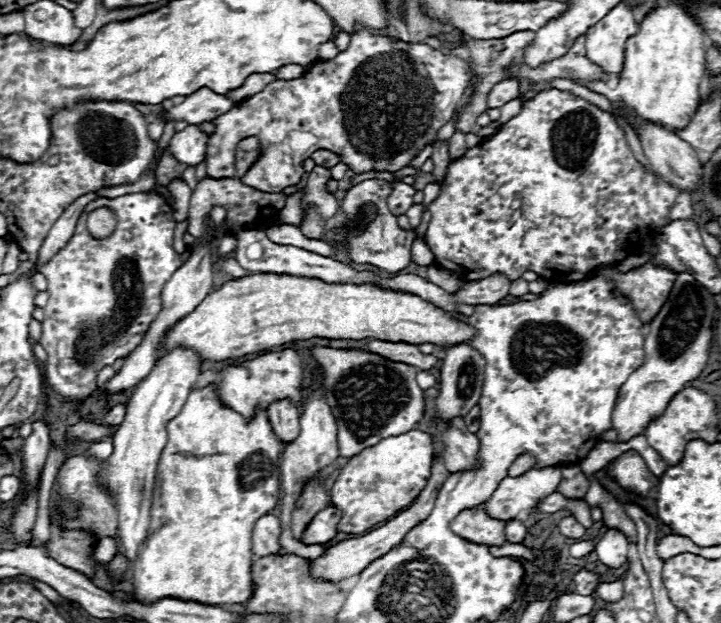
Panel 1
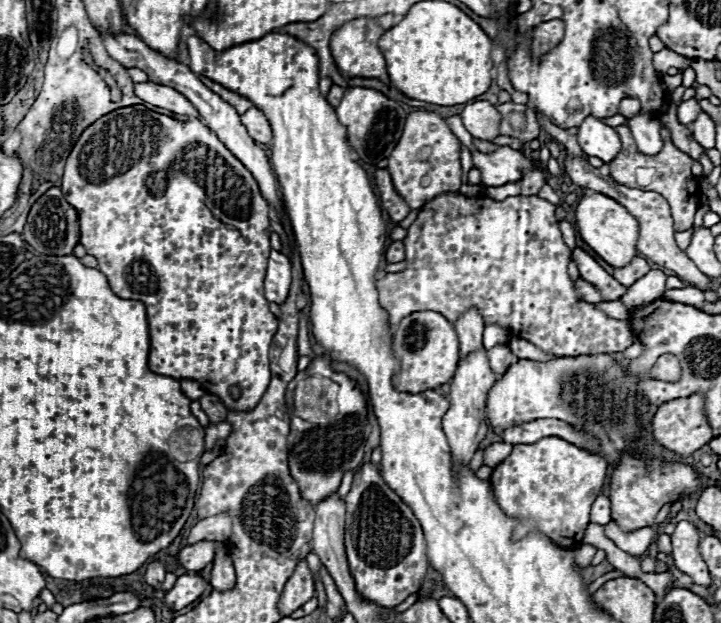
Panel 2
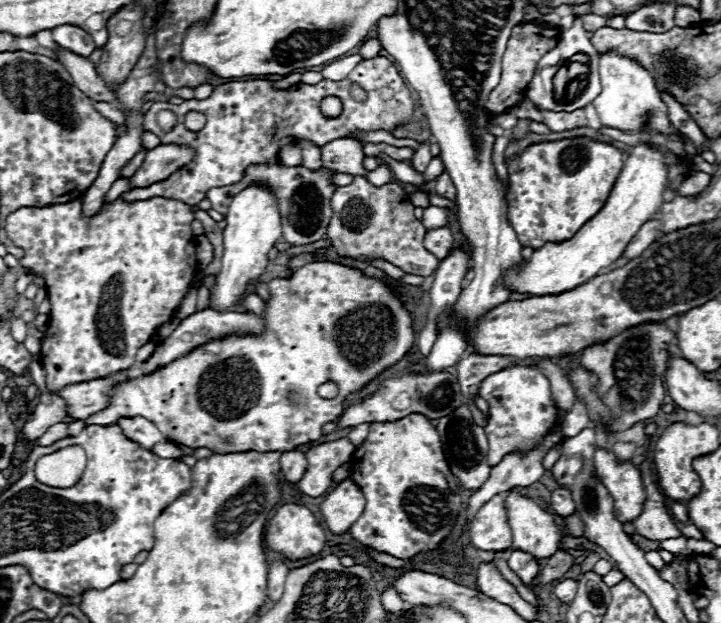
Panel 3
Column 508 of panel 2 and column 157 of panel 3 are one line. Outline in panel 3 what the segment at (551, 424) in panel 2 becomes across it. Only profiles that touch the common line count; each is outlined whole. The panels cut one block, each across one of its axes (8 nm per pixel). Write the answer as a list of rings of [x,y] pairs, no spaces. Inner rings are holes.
[[[134,416],[134,418],[124,418],[124,420],[118,420],[118,426],[122,428],[122,432],[138,442],[140,446],[144,448],[152,448],[154,444],[162,442],[164,436],[160,434],[160,430],[156,428],[156,424],[152,424],[150,420],[144,420],[142,416]]]

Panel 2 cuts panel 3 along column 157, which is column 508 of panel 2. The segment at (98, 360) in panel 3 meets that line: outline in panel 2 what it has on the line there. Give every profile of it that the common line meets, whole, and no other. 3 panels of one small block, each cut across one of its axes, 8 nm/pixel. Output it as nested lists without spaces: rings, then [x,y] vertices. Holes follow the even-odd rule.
[[[444,192],[430,198],[418,212],[414,224],[406,230],[404,248],[408,262],[406,270],[386,274],[376,282],[378,302],[388,312],[388,326],[394,328],[400,320],[414,312],[434,310],[454,324],[462,312],[476,308],[484,324],[496,324],[510,334],[532,342],[546,354],[554,356],[580,356],[600,352],[624,352],[638,338],[634,336],[626,320],[614,320],[576,296],[574,282],[570,280],[566,266],[572,250],[564,244],[558,220],[554,216],[556,206],[538,196],[510,196],[496,202],[486,196],[466,198],[458,192]]]

